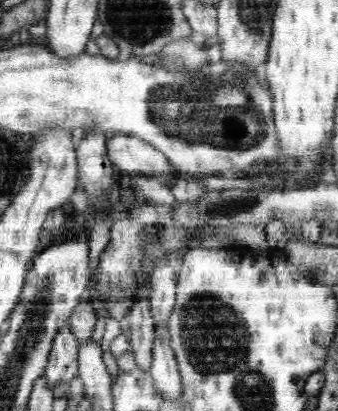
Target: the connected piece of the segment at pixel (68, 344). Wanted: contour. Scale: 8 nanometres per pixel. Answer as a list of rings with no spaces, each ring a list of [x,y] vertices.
[[[71,323],[65,324],[54,338],[50,350],[50,357],[44,372],[53,390],[57,382],[67,382],[78,376],[78,348],[79,341],[71,331]]]

